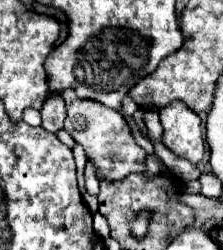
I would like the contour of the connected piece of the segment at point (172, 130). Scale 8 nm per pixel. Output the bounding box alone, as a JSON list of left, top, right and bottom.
[160,100,204,164]

